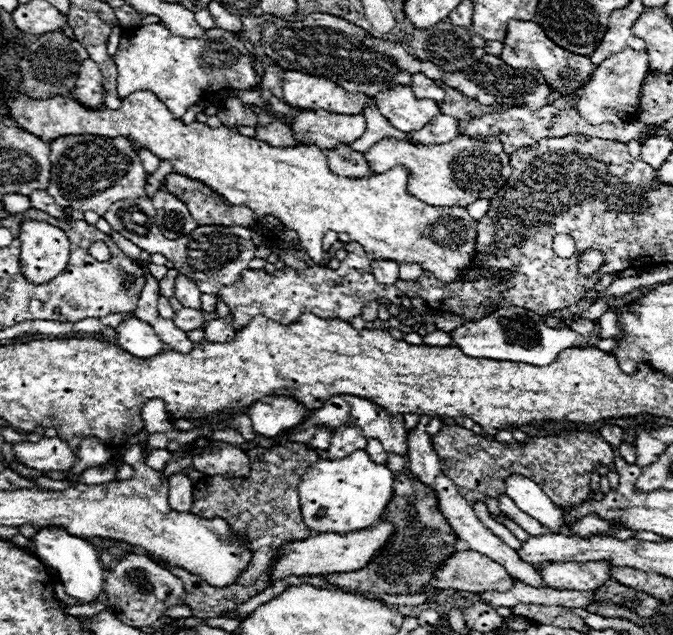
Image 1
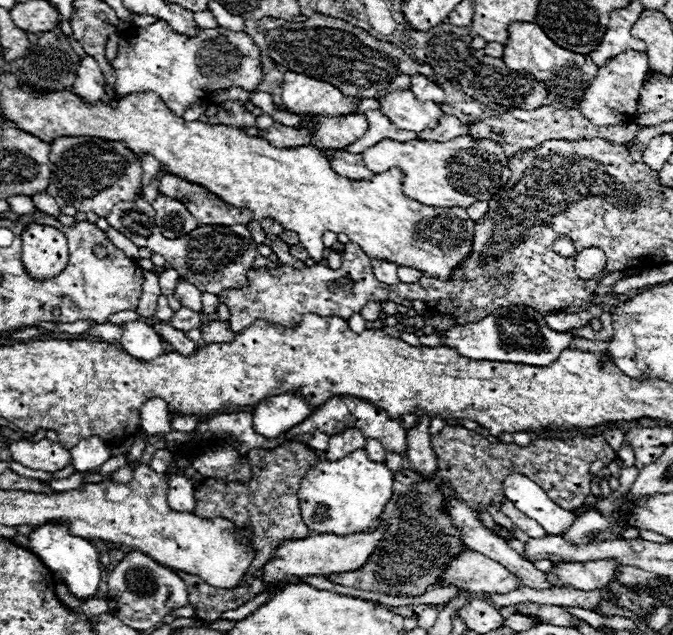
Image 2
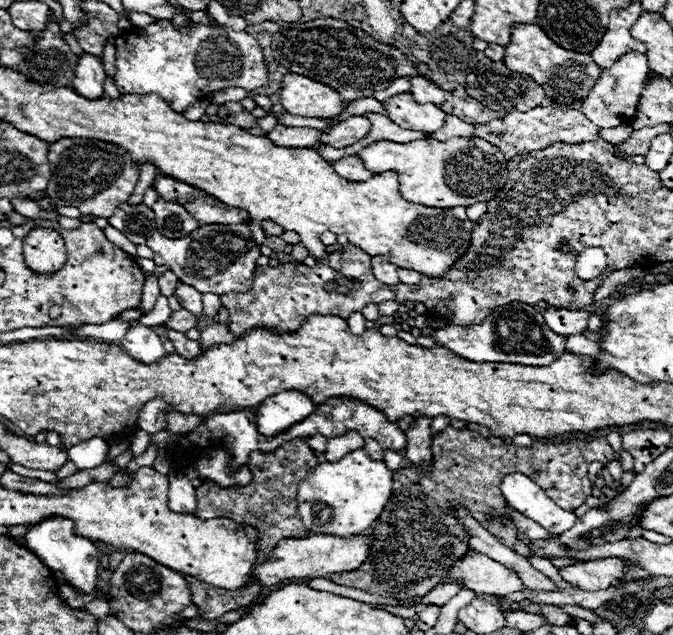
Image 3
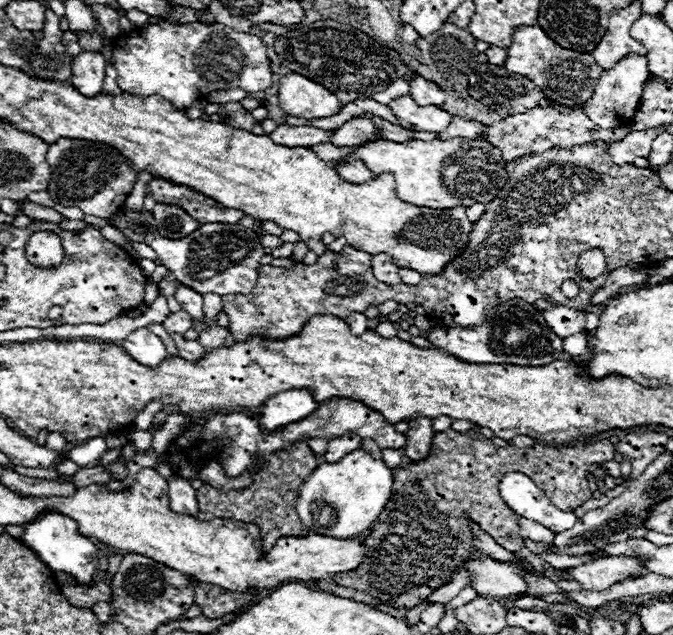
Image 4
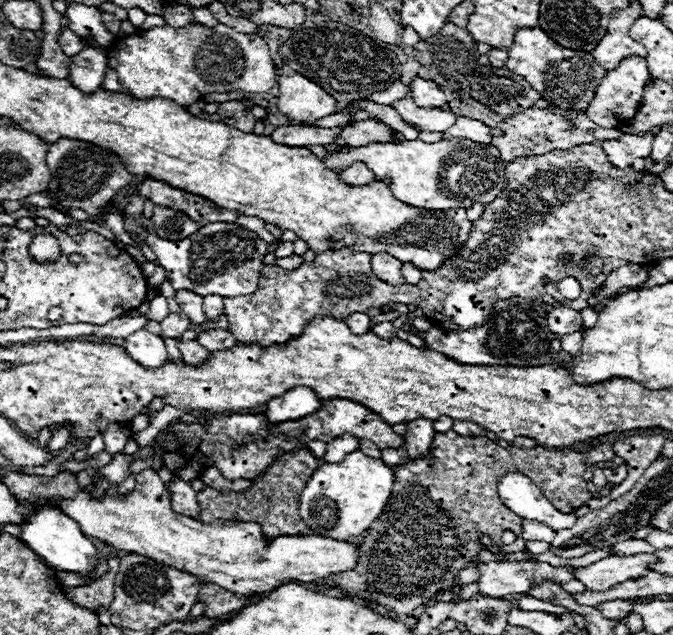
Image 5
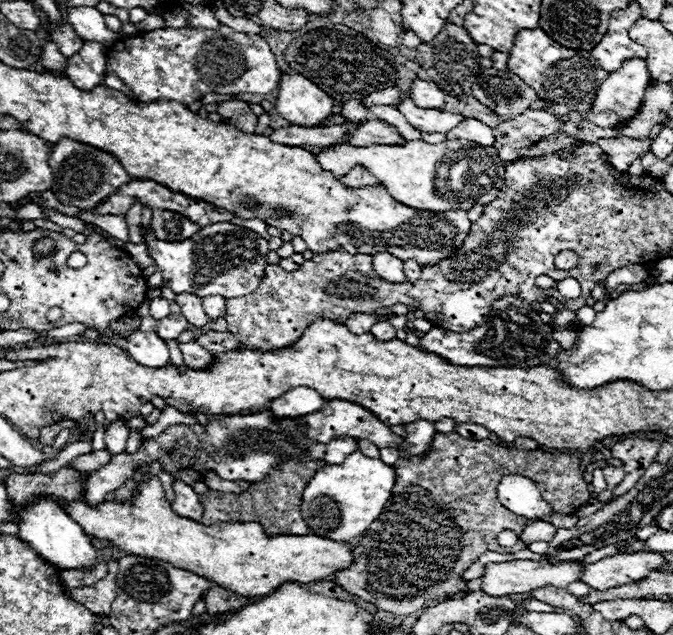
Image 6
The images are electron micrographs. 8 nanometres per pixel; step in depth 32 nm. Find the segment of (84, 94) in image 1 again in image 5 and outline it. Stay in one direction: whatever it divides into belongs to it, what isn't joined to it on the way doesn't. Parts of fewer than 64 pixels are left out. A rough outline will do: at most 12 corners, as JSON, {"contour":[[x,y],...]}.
{"contour":[[82,48],[70,62],[70,82],[84,94],[102,88],[106,54]]}

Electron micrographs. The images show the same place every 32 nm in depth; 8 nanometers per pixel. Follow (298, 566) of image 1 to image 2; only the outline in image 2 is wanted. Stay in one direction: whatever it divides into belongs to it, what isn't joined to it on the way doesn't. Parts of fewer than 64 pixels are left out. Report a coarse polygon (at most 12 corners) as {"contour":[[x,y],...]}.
{"contour":[[386,526],[352,536],[284,540],[264,568],[288,576],[328,576],[362,568]]}

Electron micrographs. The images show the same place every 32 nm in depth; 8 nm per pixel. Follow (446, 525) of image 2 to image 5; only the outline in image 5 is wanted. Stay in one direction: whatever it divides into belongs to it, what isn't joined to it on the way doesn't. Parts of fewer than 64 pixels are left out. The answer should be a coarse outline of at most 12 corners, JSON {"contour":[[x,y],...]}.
{"contour":[[438,432],[330,578],[408,614],[482,552],[522,550],[496,486],[530,476],[554,508],[592,498],[590,448],[502,448]]}

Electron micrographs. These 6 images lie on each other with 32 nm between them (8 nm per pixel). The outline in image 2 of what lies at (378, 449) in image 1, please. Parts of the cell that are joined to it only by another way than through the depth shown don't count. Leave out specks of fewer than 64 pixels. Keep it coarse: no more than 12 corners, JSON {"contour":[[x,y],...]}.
{"contour":[[374,438],[366,440],[370,460],[386,462],[386,450]]}

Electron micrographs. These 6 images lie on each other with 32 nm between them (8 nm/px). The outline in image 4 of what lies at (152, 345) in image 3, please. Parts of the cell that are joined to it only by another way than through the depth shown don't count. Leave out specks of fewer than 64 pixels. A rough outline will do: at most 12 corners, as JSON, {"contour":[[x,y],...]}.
{"contour":[[148,328],[122,340],[122,348],[146,366],[168,358],[162,340]]}

